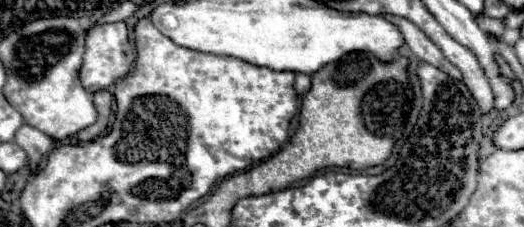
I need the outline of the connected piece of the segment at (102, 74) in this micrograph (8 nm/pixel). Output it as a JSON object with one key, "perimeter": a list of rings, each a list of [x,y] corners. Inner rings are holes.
{"perimeter":[[[107,23],[107,25],[93,27],[85,39],[83,65],[79,69],[81,85],[89,93],[95,93],[99,89],[107,89],[109,85],[113,85],[115,81],[123,79],[123,75],[129,73],[133,61],[135,61],[135,51],[129,43],[129,29],[125,29],[125,23]]]}

